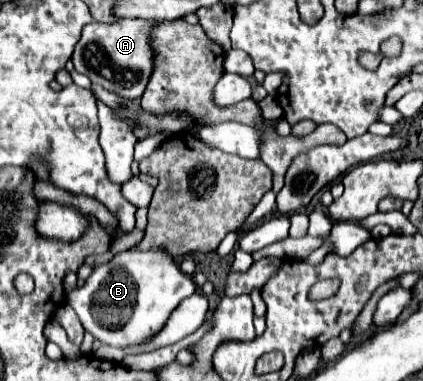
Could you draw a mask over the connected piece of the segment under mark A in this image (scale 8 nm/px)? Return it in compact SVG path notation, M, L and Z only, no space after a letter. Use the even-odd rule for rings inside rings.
M122 18L114 24L102 24L102 22L90 22L82 30L82 38L74 48L72 62L74 68L88 76L94 84L100 84L124 100L136 100L144 94L148 78L152 74L154 66L154 50L150 46L150 34L154 24L148 20L138 18ZM102 60L106 64L102 64ZM110 62L110 64L108 64Z

